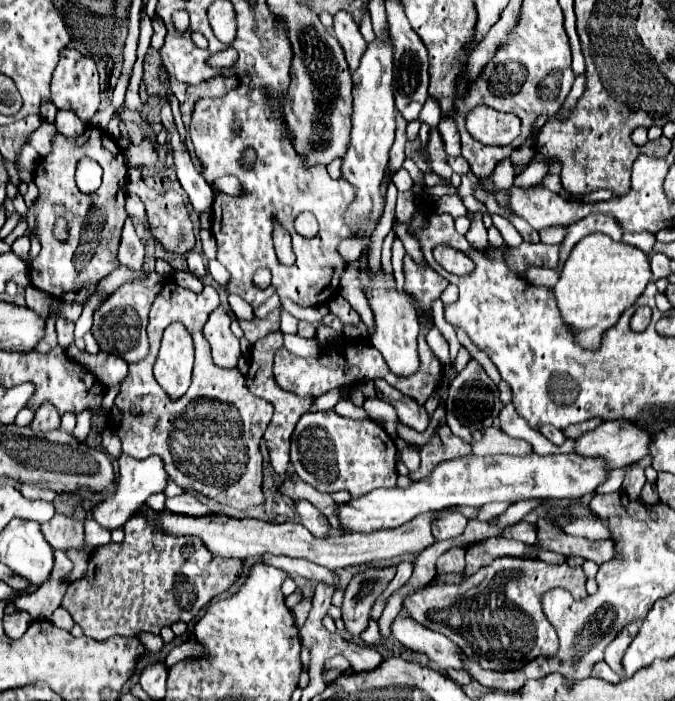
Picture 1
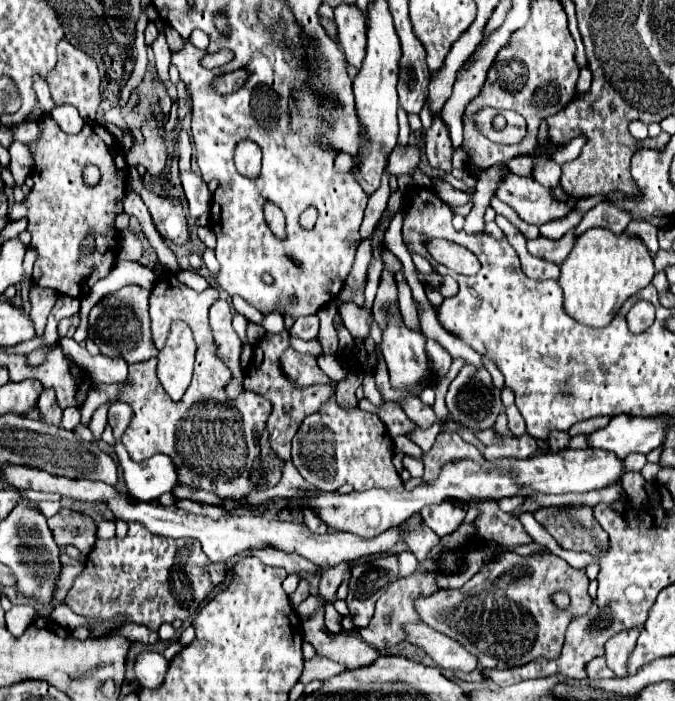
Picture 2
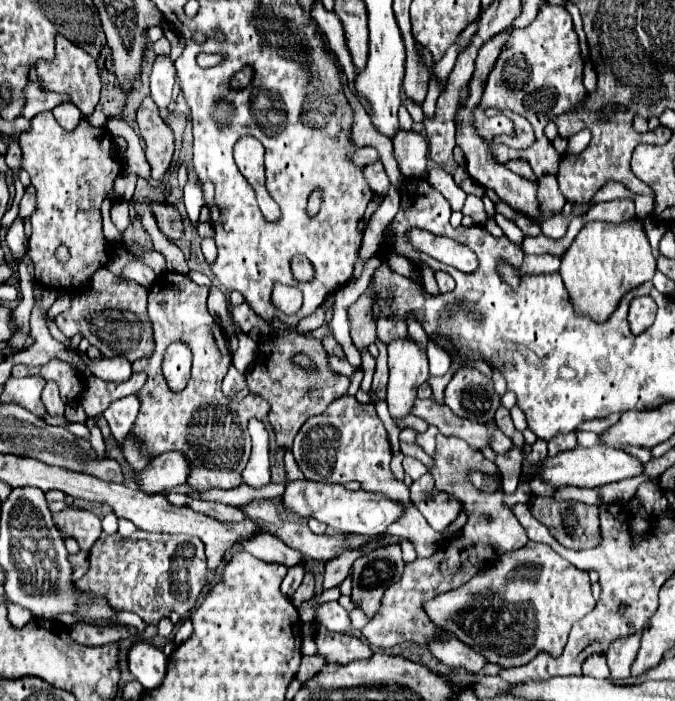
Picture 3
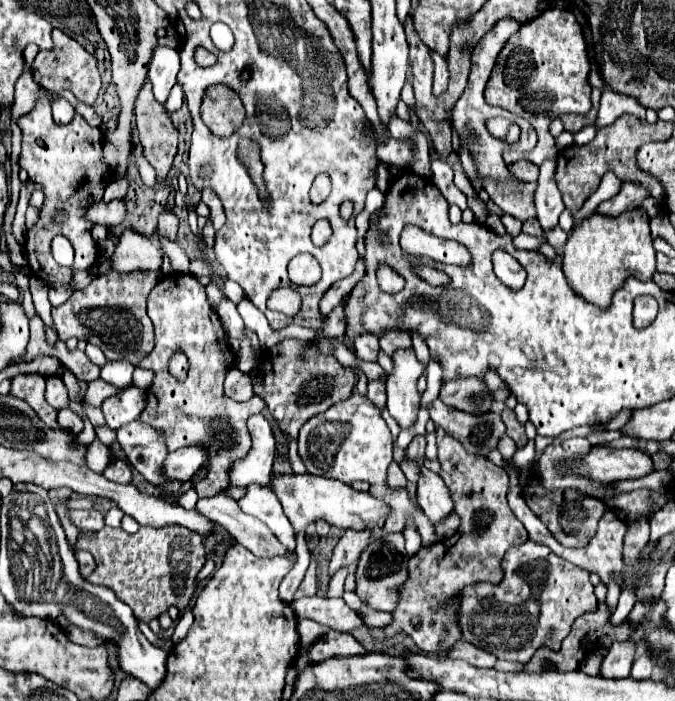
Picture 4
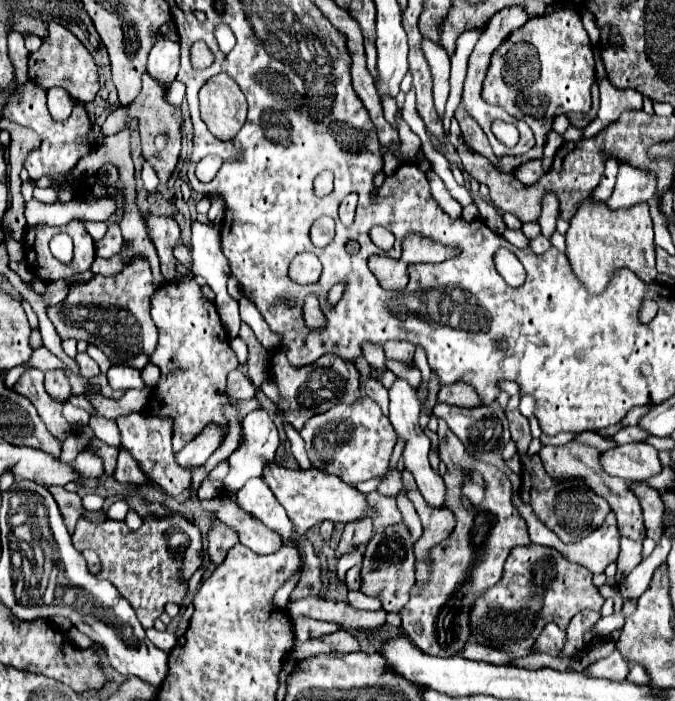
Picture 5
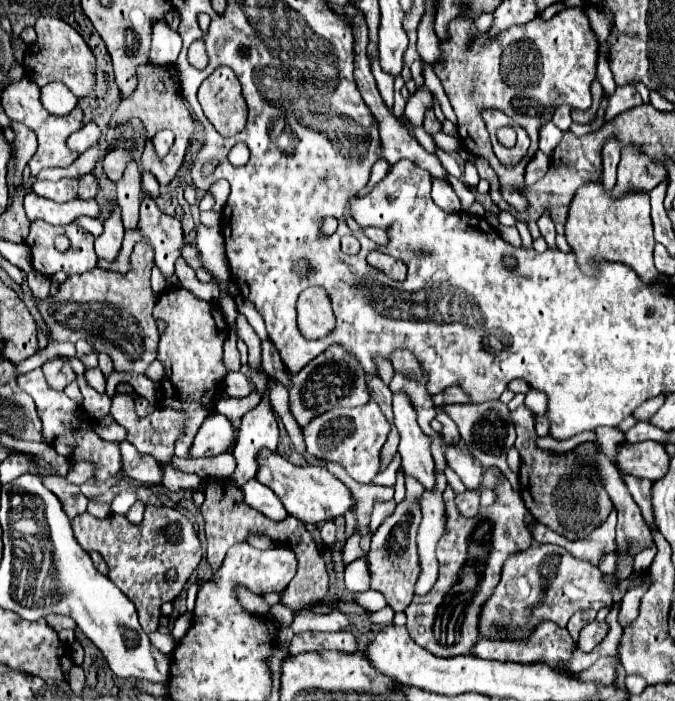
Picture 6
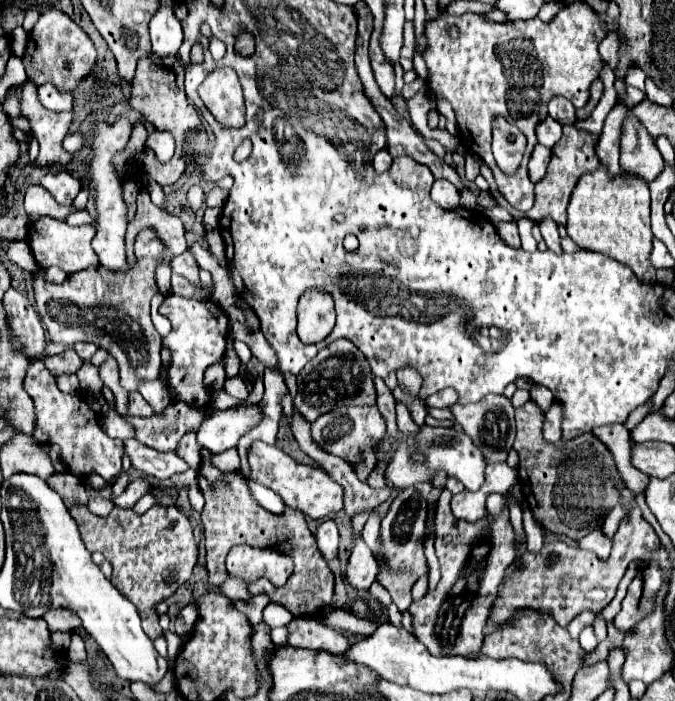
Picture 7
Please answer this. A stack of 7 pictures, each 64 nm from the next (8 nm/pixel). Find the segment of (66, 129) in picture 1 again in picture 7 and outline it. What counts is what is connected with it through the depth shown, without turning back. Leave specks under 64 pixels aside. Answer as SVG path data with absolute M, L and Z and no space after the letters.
M52 84L38 86L38 98L40 98L42 106L46 106L48 110L54 110L54 112L70 112L72 110L70 96L58 92Z

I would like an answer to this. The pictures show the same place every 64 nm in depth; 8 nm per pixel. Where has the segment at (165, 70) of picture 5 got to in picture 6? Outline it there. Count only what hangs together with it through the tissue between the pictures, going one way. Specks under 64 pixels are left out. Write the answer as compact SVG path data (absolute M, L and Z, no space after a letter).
M166 20L152 24L152 50L150 50L152 64L160 66L174 64L180 48L182 48L182 38L178 30L174 30Z

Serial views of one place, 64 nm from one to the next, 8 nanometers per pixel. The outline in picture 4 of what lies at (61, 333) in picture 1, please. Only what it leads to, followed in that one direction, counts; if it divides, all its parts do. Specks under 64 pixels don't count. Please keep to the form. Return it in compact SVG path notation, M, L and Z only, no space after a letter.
M110 270L98 274L84 290L74 290L72 296L58 308L52 308L52 320L60 340L78 338L96 344L108 360L128 360L138 366L154 348L154 326L146 314L146 298L152 290L152 272L134 270L120 274Z

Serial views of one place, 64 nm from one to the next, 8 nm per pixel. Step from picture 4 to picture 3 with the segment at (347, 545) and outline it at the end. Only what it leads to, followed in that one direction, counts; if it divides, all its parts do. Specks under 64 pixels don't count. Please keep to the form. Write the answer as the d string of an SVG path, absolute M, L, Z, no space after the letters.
M356 548L356 552L344 552L344 556L336 556L336 560L330 560L326 564L326 572L324 572L324 588L338 586L348 576L354 560L360 554L362 554L362 550Z

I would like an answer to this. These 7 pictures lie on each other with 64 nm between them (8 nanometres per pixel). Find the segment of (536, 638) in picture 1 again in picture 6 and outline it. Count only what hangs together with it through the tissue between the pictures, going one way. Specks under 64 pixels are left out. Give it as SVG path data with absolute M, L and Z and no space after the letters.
M532 544L530 548L526 548L506 560L504 570L502 570L502 580L482 608L480 632L482 632L482 636L488 636L488 638L514 638L514 640L518 640L518 638L526 638L528 632L532 632L534 626L542 620L552 620L558 626L566 628L570 616L578 610L584 610L584 608L602 610L602 608L612 606L612 588L616 584L606 582L604 576L606 574L600 572L598 566L592 566L586 560L576 560L568 550L564 550L560 546Z

